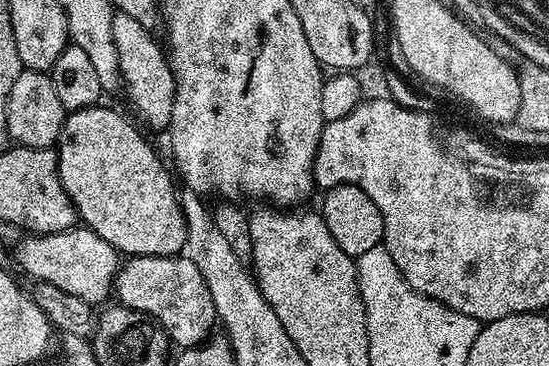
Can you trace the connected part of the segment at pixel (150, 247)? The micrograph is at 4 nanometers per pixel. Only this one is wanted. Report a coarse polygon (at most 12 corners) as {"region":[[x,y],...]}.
{"region":[[119,111],[55,146],[78,219],[122,255],[180,255],[178,183]]}

